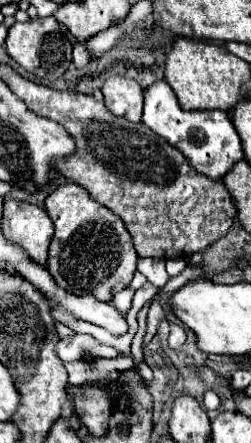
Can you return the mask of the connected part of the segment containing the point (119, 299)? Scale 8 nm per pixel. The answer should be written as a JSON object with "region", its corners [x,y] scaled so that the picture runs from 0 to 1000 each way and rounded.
{"region":[[[490,652],[490,657],[474,657],[466,666],[450,666],[434,684],[442,684],[458,698],[474,698],[474,702],[506,702],[506,698],[522,693],[522,675],[530,675],[530,652]]]}

